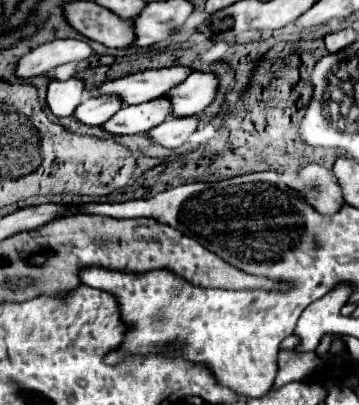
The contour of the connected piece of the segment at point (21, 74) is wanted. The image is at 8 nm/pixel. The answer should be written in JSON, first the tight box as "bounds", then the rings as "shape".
{"bounds":[16,39,92,79],"shape":[[[76,39],[48,41],[18,59],[16,77],[30,79],[30,77],[42,75],[50,67],[64,65],[64,63],[78,63],[88,59],[90,55],[92,55],[92,49],[84,41],[76,41]]]}

